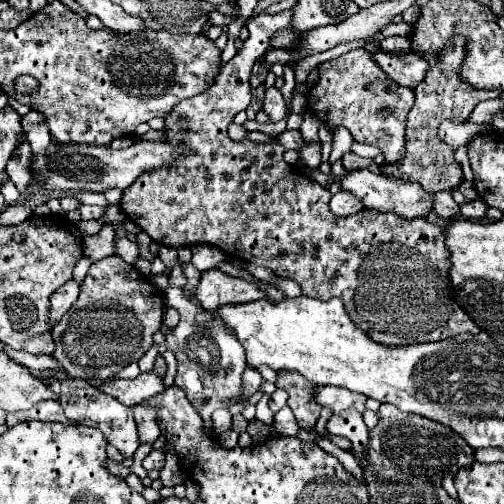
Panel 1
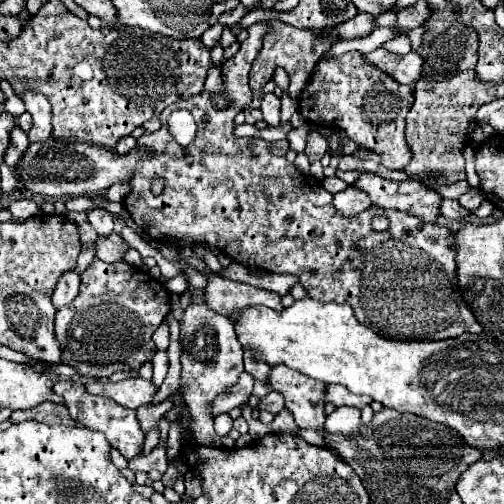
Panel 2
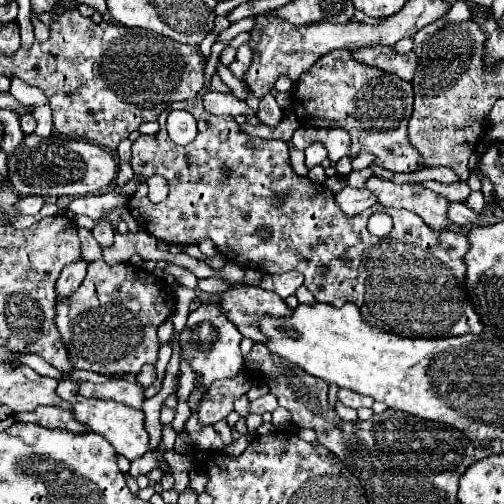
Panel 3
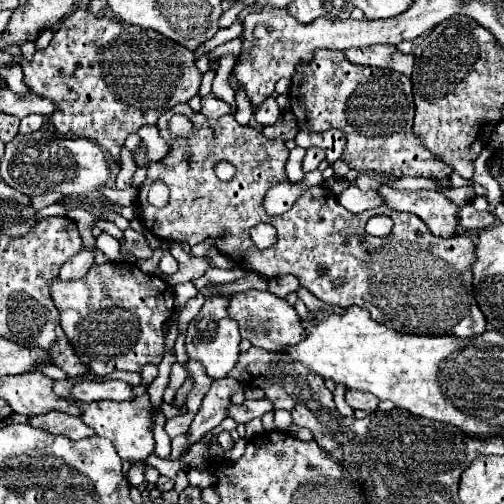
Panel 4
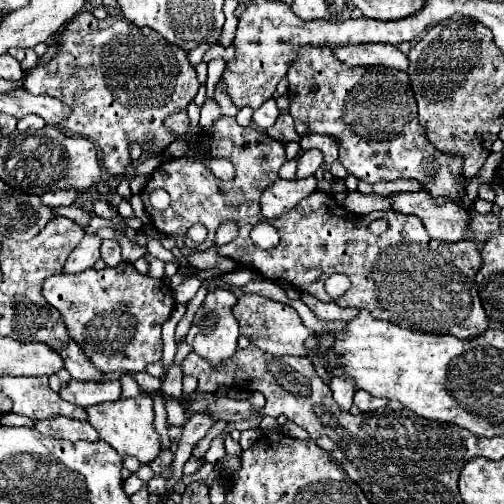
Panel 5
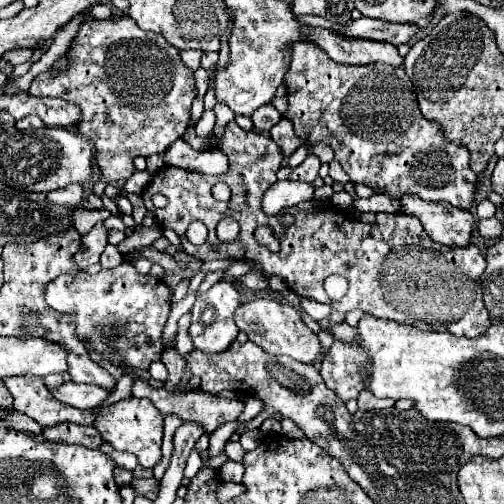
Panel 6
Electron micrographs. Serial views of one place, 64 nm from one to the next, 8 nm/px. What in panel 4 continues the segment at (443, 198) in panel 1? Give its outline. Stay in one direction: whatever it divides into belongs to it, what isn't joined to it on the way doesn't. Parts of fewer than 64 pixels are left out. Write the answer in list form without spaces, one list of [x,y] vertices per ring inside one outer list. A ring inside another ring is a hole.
[[[472,204],[460,208],[460,226],[464,230],[482,230],[496,224],[496,216],[492,212],[478,212]]]

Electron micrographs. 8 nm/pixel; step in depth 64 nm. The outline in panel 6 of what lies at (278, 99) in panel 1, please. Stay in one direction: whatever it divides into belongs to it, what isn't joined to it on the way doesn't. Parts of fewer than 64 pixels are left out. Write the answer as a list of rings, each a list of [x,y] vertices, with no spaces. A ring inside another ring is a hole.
[[[266,104],[264,108],[258,108],[258,112],[252,114],[254,130],[256,132],[268,132],[274,124],[280,122],[280,118],[282,118],[282,114],[272,104]]]

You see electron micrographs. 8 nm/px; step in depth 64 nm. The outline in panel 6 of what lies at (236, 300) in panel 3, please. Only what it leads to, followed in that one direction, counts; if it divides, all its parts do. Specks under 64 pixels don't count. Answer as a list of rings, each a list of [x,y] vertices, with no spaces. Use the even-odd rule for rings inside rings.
[[[256,298],[250,304],[238,306],[234,320],[236,320],[236,326],[248,334],[250,342],[258,344],[268,354],[288,354],[290,358],[296,358],[298,362],[314,364],[326,352],[318,336],[300,320],[298,312],[292,306],[284,306],[280,302],[266,300],[266,298]]]

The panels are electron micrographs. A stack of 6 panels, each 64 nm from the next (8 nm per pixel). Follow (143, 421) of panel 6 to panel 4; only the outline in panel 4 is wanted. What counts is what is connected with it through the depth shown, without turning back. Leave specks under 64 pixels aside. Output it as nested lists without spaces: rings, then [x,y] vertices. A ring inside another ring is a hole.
[[[148,393],[126,400],[126,402],[92,402],[92,404],[80,404],[82,406],[82,420],[94,428],[94,432],[102,438],[108,438],[120,458],[124,460],[146,460],[154,452],[154,436],[150,430],[152,424],[152,406]]]

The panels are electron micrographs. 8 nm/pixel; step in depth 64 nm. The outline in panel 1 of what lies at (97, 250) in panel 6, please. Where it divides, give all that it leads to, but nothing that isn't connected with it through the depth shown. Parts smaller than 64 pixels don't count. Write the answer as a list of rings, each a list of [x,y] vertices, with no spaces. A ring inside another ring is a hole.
[[[68,280],[66,284],[62,284],[50,296],[50,304],[52,304],[52,308],[50,308],[50,322],[52,324],[56,324],[62,318],[62,314],[76,302],[78,294],[80,294],[80,286],[74,280]]]

